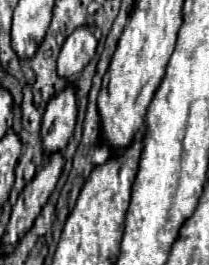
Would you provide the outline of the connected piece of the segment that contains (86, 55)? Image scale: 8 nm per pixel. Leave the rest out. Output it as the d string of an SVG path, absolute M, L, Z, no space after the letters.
M82 26L66 38L60 56L58 56L58 76L62 78L74 78L76 74L82 72L82 68L92 60L96 54L96 38L90 32L88 26Z

